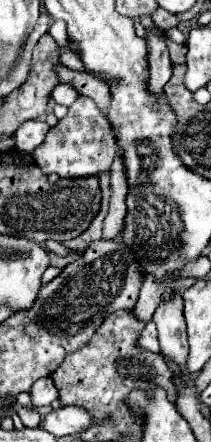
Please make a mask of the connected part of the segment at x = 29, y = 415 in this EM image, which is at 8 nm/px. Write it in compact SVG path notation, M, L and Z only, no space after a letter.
M18 408L16 412L22 418L24 426L38 426L41 422L41 417L38 416L38 412L34 408Z

